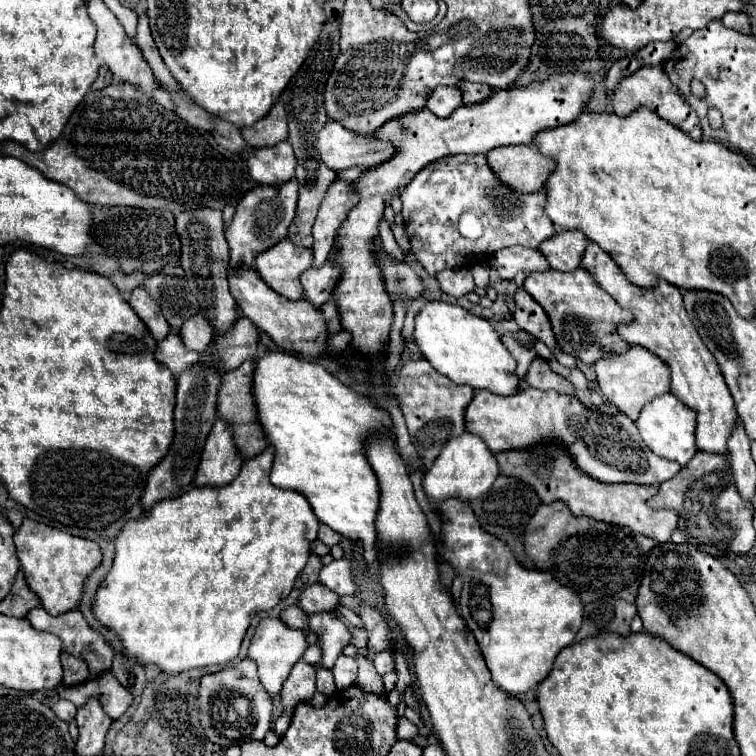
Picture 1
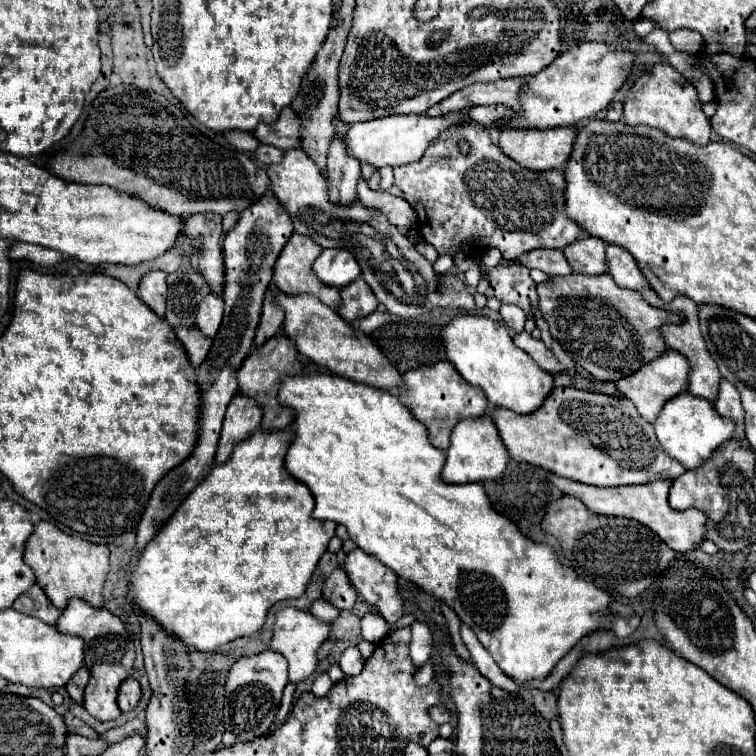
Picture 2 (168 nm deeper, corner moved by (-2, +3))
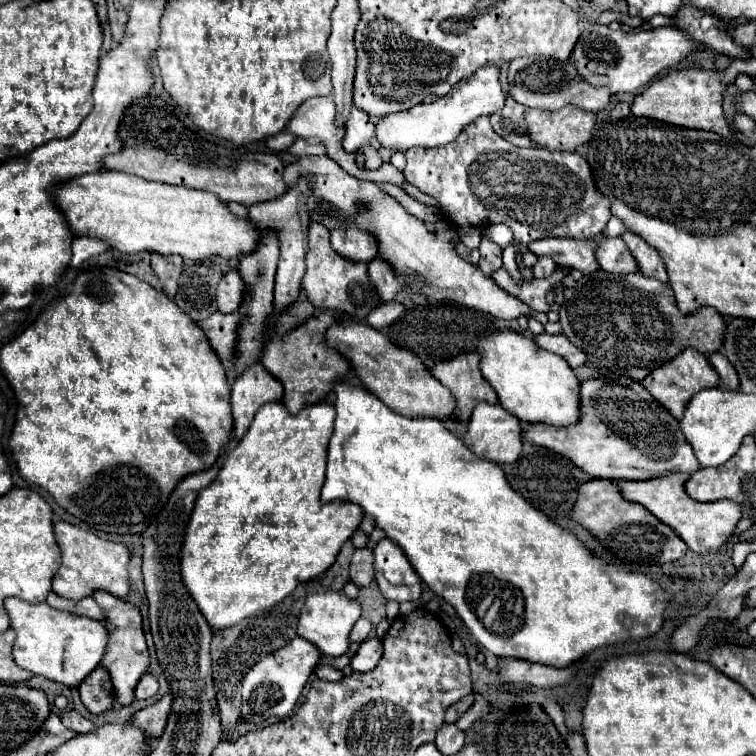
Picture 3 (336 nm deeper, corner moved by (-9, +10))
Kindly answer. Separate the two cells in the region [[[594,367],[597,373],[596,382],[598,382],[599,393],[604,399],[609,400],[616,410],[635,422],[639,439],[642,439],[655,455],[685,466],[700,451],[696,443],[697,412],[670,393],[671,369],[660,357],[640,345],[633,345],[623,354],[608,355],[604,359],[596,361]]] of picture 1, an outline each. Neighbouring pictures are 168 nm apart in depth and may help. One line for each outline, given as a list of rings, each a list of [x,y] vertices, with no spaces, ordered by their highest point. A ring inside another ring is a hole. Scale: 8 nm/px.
[[[633,345],[627,352],[617,356],[604,357],[594,363],[597,373],[599,393],[604,399],[609,400],[616,410],[627,415],[633,422],[638,419],[642,408],[664,393],[670,393],[671,369],[660,357],[651,351]]]
[[[664,393],[647,403],[635,425],[639,439],[642,439],[655,455],[668,461],[676,461],[685,466],[700,451],[696,443],[697,412],[684,405],[672,393]]]

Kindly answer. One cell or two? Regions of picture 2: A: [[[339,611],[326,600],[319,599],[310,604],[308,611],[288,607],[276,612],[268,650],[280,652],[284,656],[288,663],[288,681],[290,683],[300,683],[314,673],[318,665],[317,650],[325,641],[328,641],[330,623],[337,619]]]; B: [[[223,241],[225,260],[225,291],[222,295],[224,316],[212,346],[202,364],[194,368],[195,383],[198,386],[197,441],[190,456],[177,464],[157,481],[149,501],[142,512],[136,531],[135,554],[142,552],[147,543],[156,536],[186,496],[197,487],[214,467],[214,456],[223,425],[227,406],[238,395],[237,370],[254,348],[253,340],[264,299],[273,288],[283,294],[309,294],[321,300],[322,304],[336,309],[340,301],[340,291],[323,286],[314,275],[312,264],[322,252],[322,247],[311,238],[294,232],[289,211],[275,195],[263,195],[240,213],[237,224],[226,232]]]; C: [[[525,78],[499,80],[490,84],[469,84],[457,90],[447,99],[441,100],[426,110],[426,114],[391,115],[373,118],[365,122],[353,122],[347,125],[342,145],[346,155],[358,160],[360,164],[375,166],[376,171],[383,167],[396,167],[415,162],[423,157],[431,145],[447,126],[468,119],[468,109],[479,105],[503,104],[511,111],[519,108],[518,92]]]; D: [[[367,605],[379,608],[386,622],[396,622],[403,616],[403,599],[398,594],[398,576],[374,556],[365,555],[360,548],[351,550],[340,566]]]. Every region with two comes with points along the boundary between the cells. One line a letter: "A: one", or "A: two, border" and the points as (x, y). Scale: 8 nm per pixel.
A: two, border (308, 610), (321, 622), (329, 623)
B: two, border (293, 231), (274, 261), (271, 271), (272, 285)
C: two, border (467, 111), (453, 111), (450, 114), (441, 116), (426, 114)
D: one

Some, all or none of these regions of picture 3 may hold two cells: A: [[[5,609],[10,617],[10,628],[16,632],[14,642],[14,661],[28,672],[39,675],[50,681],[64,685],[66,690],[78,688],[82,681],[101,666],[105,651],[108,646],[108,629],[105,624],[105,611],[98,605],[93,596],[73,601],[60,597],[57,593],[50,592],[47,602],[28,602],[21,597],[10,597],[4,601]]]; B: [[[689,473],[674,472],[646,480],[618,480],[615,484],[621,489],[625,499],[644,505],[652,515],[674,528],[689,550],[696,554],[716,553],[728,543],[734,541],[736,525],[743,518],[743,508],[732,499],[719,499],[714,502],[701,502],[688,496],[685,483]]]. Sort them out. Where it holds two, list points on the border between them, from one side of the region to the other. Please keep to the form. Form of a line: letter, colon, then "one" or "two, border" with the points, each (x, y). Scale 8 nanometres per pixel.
A: two, border (46, 603), (58, 609), (104, 620)
B: one

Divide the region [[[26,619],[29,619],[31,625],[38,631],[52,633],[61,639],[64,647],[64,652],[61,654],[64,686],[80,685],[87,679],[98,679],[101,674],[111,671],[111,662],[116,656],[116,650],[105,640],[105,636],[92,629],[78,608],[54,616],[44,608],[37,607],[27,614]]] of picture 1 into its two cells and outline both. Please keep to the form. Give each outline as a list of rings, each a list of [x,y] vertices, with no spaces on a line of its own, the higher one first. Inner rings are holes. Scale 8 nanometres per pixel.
[[[37,607],[27,614],[26,619],[29,619],[31,625],[33,625],[35,629],[38,629],[38,631],[52,633],[52,635],[59,637],[63,643],[64,652],[70,653],[70,655],[74,655],[87,663],[90,678],[98,679],[101,674],[111,671],[111,662],[113,662],[113,658],[116,656],[116,650],[105,640],[105,636],[98,633],[95,629],[92,629],[78,608],[54,616],[44,608]]]
[[[62,652],[61,659],[64,671],[62,684],[64,686],[80,685],[90,679],[88,665],[85,661],[67,652]]]

